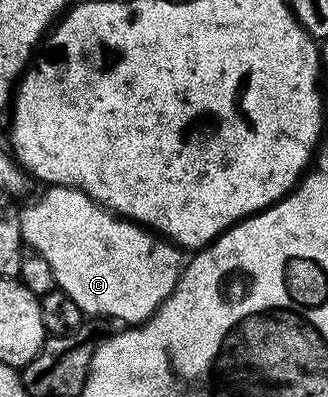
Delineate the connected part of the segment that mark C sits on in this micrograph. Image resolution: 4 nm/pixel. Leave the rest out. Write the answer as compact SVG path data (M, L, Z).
M55 185L45 190L36 203L19 210L19 238L23 238L37 256L48 261L55 284L70 295L87 316L108 315L128 325L147 321L176 289L184 266L183 252L172 242L155 235L153 230L105 209L80 189Z

